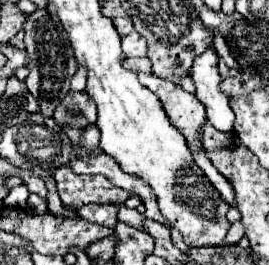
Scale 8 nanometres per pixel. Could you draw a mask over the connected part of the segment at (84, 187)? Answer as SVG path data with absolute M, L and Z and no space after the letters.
M61 166L53 172L61 202L69 208L81 208L83 204L123 204L127 198L137 196L111 184L105 176L75 174L71 166Z

